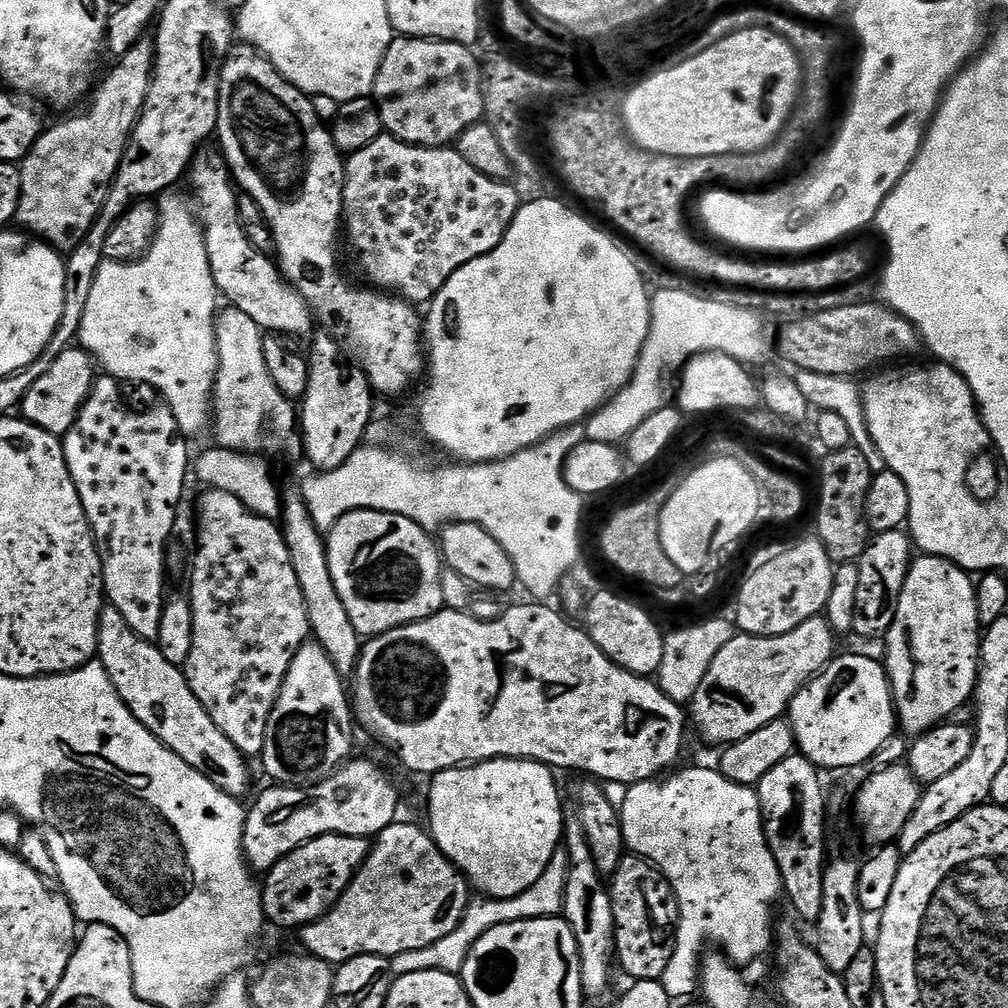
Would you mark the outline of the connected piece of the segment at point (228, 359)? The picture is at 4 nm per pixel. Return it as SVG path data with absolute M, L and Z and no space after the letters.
M228 306L216 317L216 349L218 350L218 370L214 389L214 416L216 412L216 440L221 448L235 452L250 452L265 458L272 456L289 456L296 460L305 455L304 442L298 427L298 408L289 397L278 390L266 370L264 357L265 333L254 322L254 318L242 314L242 310Z

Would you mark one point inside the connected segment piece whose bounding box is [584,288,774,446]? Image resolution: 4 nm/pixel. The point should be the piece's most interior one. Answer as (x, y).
(682, 326)

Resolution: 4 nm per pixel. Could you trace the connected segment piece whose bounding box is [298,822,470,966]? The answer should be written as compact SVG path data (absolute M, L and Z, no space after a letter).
M397 822L386 826L386 830L375 836L368 857L332 909L313 924L305 924L299 929L298 936L307 955L327 960L333 966L362 955L391 958L406 954L406 950L422 950L455 930L470 903L468 879L450 863L446 854L442 854L439 846L432 841L431 832L421 825L420 828L416 824Z

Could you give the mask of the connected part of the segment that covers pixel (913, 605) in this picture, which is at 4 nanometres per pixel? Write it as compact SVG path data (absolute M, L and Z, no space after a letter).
M917 555L908 568L902 594L894 614L894 622L886 633L882 663L892 684L892 703L896 705L901 729L919 734L943 724L964 703L973 699L976 676L980 673L982 625L976 605L976 584L965 569L937 556Z

